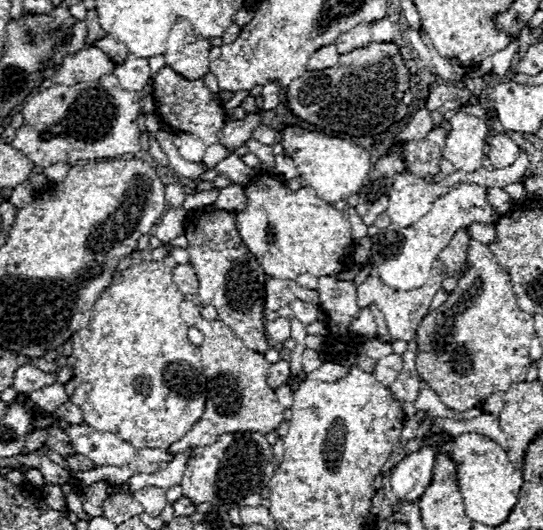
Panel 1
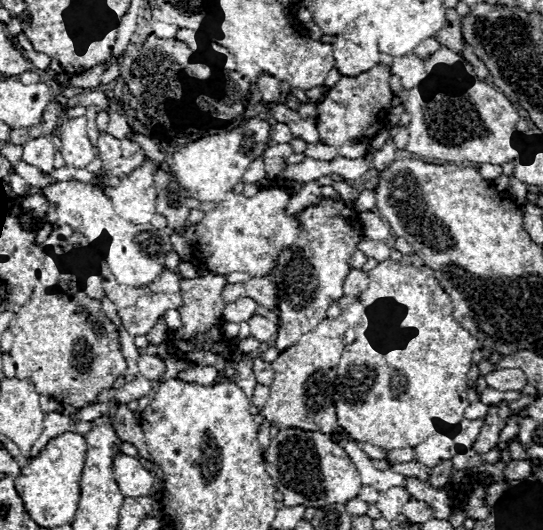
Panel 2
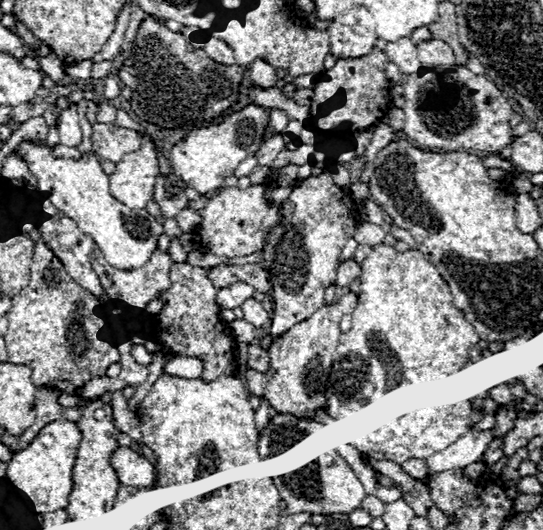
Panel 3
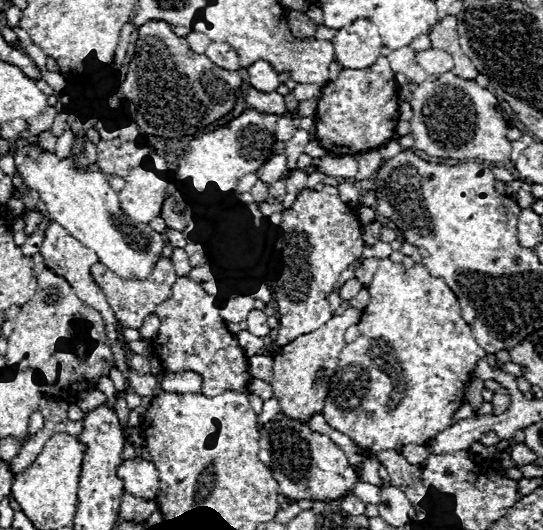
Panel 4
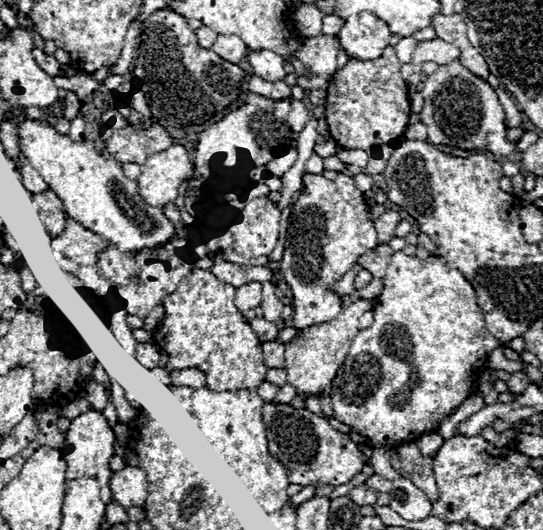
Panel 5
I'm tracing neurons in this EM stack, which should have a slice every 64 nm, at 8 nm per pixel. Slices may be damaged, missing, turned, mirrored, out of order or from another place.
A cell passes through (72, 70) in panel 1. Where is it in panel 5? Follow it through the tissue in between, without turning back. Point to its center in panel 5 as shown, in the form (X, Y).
(441, 52)

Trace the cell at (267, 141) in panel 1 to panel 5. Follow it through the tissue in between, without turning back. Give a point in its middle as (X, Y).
(299, 116)

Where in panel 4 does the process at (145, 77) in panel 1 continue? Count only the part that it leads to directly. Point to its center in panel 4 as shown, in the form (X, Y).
(404, 61)

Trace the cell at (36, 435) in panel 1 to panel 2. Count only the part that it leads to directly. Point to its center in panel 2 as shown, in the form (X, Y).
(518, 453)

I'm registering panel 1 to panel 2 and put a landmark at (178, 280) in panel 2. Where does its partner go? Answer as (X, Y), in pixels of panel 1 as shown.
(364, 280)

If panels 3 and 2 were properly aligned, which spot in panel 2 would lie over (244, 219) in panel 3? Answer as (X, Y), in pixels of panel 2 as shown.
(249, 232)

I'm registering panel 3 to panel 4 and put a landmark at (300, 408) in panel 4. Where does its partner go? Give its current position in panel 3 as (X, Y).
(296, 399)

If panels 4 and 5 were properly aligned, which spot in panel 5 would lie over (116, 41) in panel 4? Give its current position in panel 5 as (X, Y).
(125, 33)

